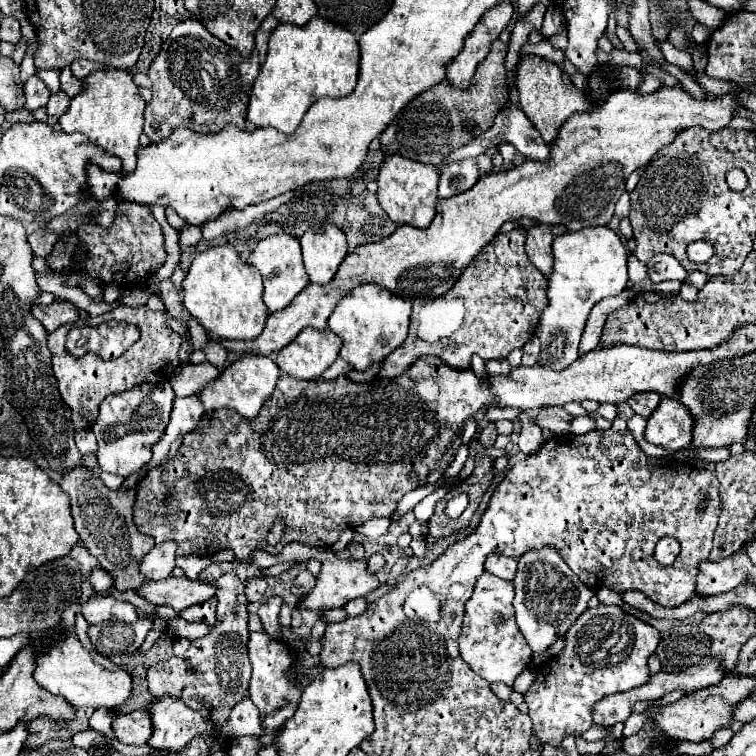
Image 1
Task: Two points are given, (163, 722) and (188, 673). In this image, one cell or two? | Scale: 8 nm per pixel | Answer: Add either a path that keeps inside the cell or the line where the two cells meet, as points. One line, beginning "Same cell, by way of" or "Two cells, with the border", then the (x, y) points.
Two cells, with the border (155, 699), (170, 697), (181, 700), (186, 706), (200, 713), (201, 717), (209, 725), (215, 726), (217, 731)

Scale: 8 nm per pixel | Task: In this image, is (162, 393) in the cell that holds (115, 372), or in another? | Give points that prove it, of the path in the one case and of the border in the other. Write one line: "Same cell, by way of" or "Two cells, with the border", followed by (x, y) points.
Two cells, with the border (91, 429), (99, 412), (99, 405), (104, 398), (112, 394), (125, 392), (144, 382), (164, 383), (169, 381)

